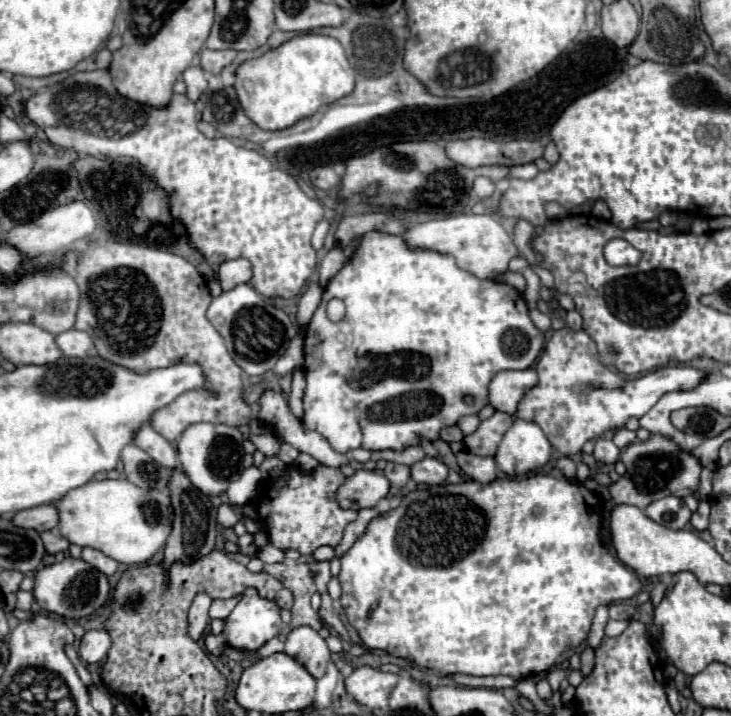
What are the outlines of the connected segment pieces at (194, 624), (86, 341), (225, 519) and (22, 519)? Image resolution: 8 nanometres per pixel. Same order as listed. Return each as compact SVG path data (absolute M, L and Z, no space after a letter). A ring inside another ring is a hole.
M200 593L188 613L188 637L194 641L200 641L204 635L204 629L208 625L208 609L210 609L212 599L206 593Z
M70 329L60 333L58 337L58 347L62 347L62 353L66 357L96 357L96 345L94 339L86 331Z
M220 505L218 509L218 523L224 527L224 529L232 529L232 525L236 525L238 517L234 513L234 509L230 505Z
M38 505L14 515L14 525L30 527L30 529L36 529L38 533L56 529L58 521L60 521L60 511L54 505Z

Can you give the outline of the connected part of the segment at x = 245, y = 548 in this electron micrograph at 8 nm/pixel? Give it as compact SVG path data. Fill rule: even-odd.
M244 533L244 535L238 539L238 547L240 547L240 553L246 553L246 555L252 555L252 553L256 553L254 537L252 537L250 533Z

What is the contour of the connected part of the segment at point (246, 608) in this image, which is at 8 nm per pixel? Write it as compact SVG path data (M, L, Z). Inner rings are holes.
M250 587L242 601L224 621L224 631L220 635L228 645L232 643L238 649L258 651L270 637L282 631L282 619L278 605L262 599L254 587Z

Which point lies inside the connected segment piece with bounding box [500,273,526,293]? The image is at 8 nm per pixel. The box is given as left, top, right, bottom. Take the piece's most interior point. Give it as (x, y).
(516, 280)

